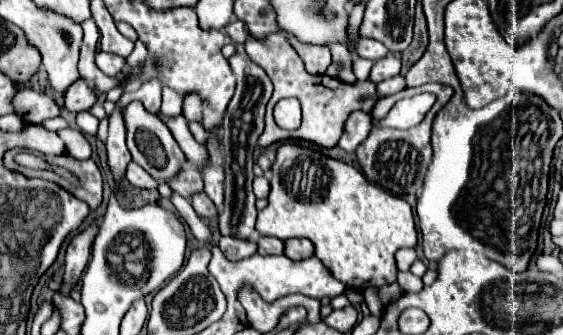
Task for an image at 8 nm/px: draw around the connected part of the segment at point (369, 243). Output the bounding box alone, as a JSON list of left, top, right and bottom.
[257,144,417,290]

